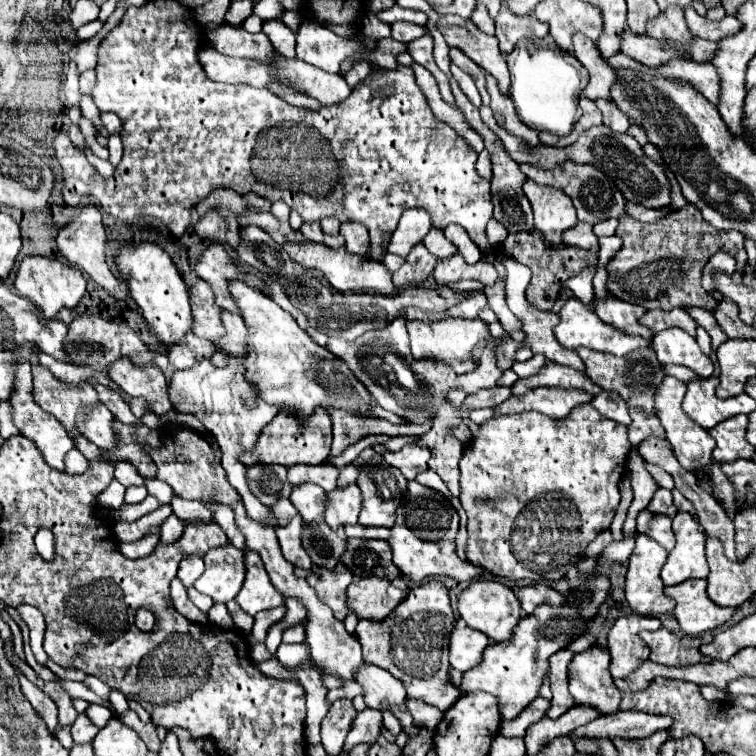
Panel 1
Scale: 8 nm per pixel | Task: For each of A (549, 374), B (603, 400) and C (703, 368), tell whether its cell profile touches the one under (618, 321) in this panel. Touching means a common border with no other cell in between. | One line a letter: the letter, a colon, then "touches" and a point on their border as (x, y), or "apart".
A: apart
B: apart
C: touches (652, 340)

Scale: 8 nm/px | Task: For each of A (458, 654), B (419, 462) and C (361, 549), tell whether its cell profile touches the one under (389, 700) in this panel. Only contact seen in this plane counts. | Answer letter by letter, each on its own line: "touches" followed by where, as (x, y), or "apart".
A: apart
B: apart
C: apart

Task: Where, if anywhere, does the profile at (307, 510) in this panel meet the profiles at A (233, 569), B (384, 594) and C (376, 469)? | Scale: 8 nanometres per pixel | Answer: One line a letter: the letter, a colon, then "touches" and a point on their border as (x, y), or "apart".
A: apart
B: apart
C: apart

